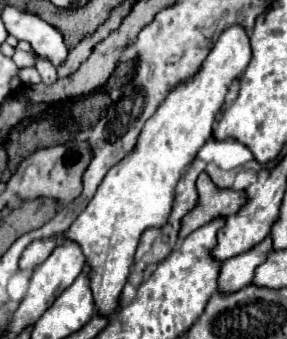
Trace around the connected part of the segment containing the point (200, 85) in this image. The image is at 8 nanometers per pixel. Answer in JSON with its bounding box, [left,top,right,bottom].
[20,26,250,316]

